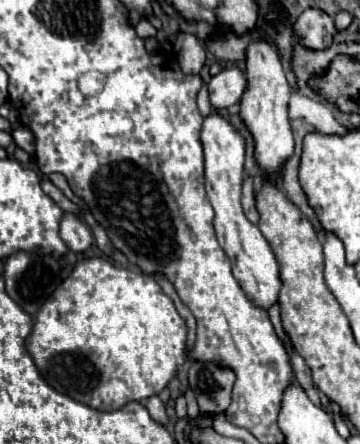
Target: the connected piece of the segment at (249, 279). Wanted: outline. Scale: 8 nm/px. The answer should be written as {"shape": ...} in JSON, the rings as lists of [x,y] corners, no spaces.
{"shape":[[[215,111],[203,121],[201,129],[201,143],[205,151],[205,189],[207,199],[211,207],[215,209],[215,235],[227,257],[231,259],[233,275],[243,287],[243,291],[263,309],[269,309],[281,289],[279,279],[279,265],[277,259],[267,243],[267,239],[261,235],[259,227],[253,225],[243,209],[241,209],[241,181],[243,181],[243,159],[245,159],[245,141],[243,137],[233,129],[233,125],[217,115]]]}

